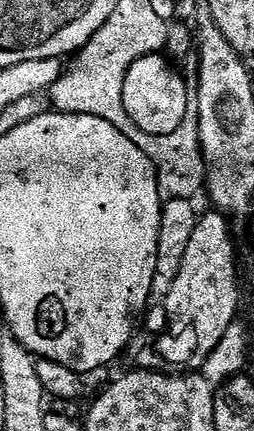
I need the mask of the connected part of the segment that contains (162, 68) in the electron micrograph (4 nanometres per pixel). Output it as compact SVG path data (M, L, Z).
M162 53L150 54L134 62L125 76L125 112L129 112L129 120L133 120L141 132L149 132L153 136L169 136L177 132L185 120L187 107L193 102L192 95L191 98L187 95L186 80L170 64Z

